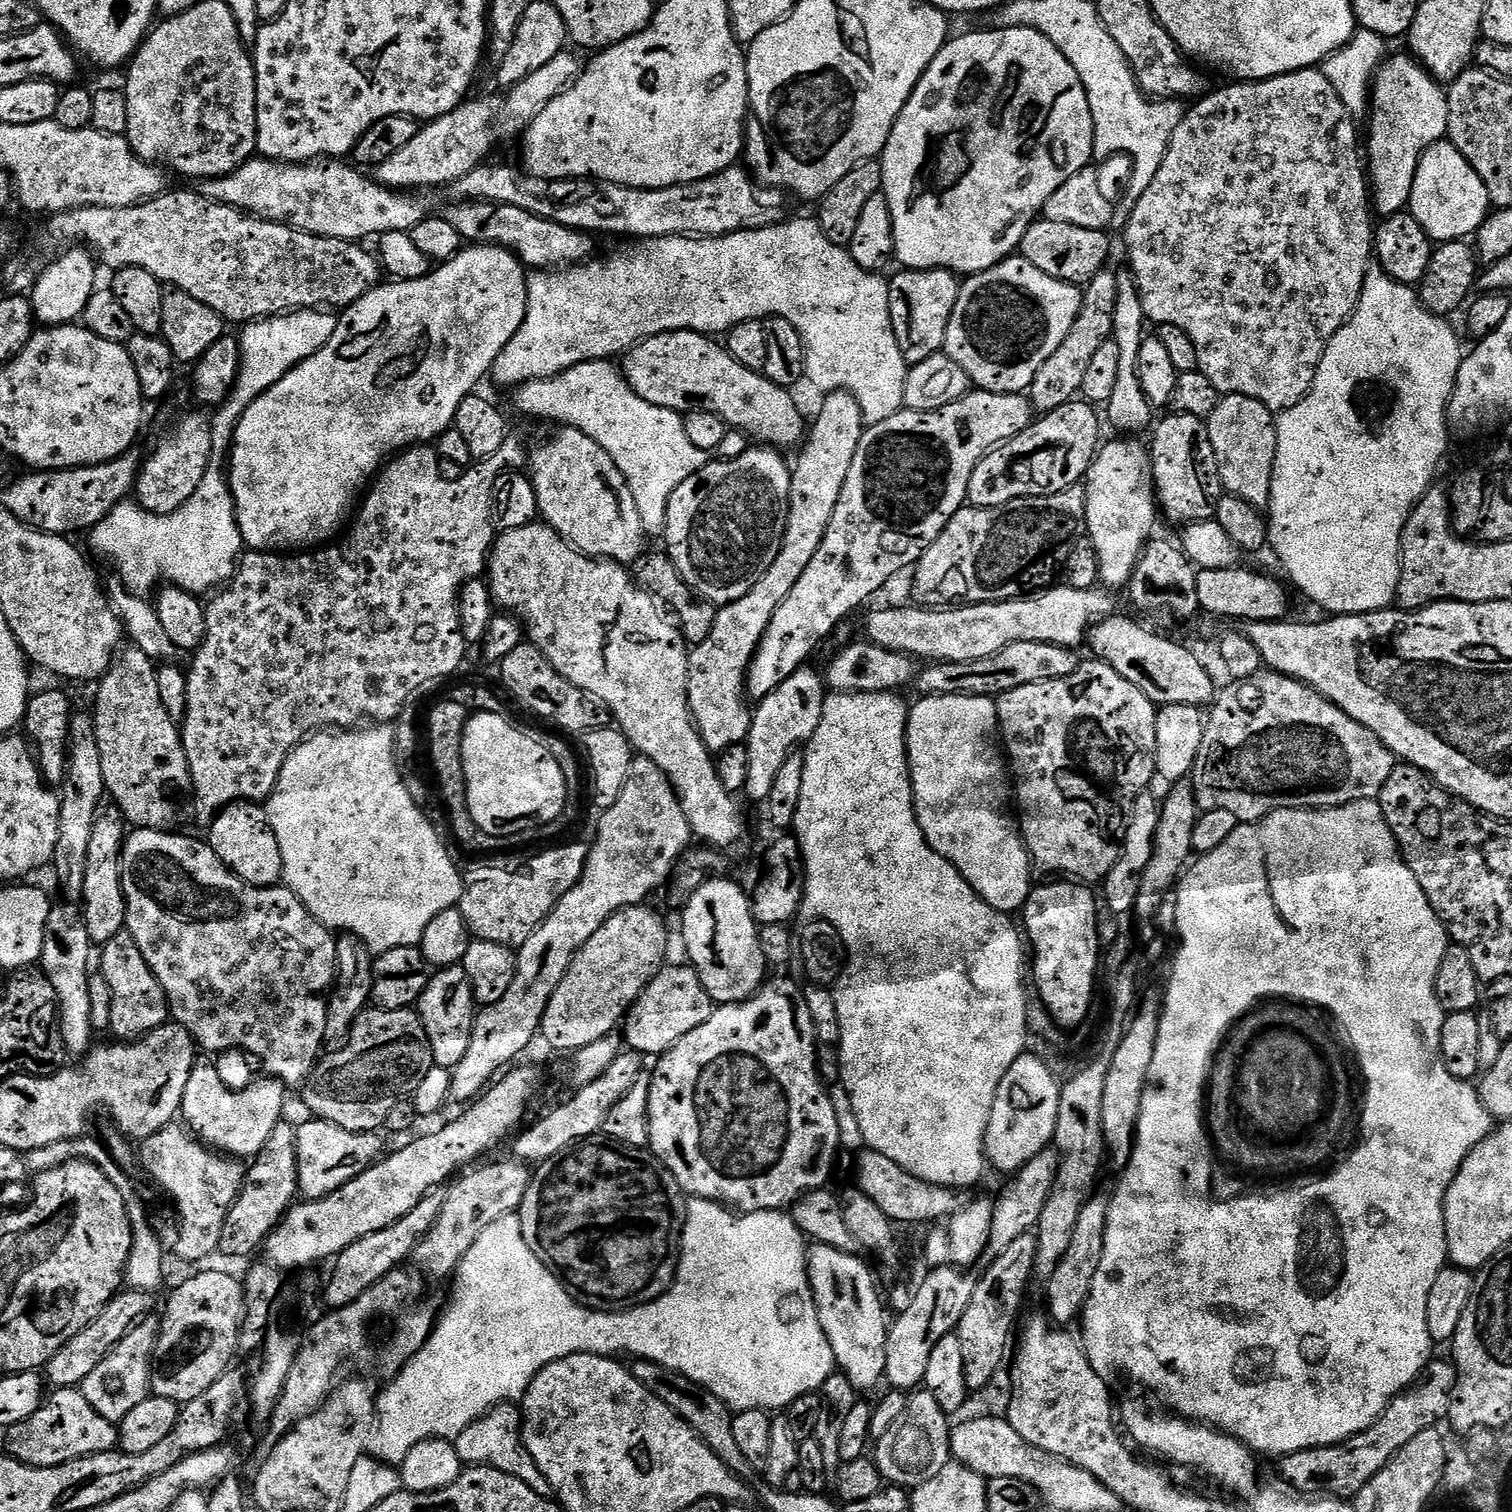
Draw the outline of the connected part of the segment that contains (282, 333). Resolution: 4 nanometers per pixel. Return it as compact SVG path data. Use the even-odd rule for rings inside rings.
M301 308L295 312L285 312L282 316L268 316L264 320L254 320L251 324L243 325L241 332L244 333L238 336L240 373L232 393L215 409L216 417L211 417L210 462L206 466L206 474L202 474L198 490L190 494L190 502L174 510L174 514L161 516L147 512L135 502L125 502L114 506L114 510L110 510L110 514L106 514L106 518L102 518L102 522L98 522L98 526L87 533L86 540L93 552L91 555L101 556L112 563L116 571L113 573L124 584L127 592L148 598L165 584L181 588L184 592L205 594L227 585L235 576L236 565L246 545L236 521L236 507L226 475L232 435L236 432L242 414L246 414L246 410L257 398L266 394L274 382L290 374L294 366L318 354L318 350L330 342L336 321L337 317L331 311Z

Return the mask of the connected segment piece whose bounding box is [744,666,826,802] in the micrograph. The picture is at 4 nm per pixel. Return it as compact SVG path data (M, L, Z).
M812 666L799 668L782 686L778 686L764 700L755 705L752 725L748 731L747 746L750 754L750 778L746 778L744 792L752 800L767 801L774 778L782 770L782 762L797 751L799 746L807 745L818 722L822 722L822 710L826 699L826 680L812 669Z

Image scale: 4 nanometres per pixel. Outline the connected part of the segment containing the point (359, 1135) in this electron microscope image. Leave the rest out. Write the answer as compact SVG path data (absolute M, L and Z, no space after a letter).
M308 1118L304 1125L296 1128L299 1195L304 1200L321 1200L346 1186L346 1182L358 1178L358 1174L385 1155L386 1147L378 1137L376 1132L351 1132L329 1120Z

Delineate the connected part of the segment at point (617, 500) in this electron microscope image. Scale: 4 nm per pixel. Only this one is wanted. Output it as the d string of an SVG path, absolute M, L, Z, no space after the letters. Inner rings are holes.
M577 428L556 431L560 432L530 452L530 479L538 498L539 519L586 556L635 565L646 551L646 537L626 478L594 438L586 438Z

